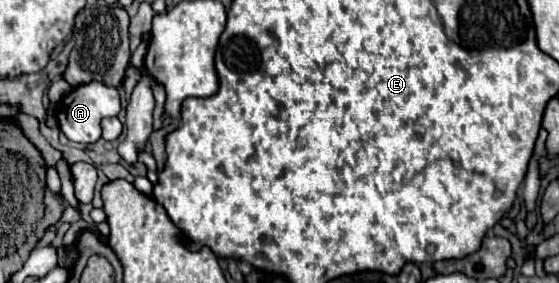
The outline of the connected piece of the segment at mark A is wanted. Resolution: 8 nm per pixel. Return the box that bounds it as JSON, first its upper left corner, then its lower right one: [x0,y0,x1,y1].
[57,81,121,143]

